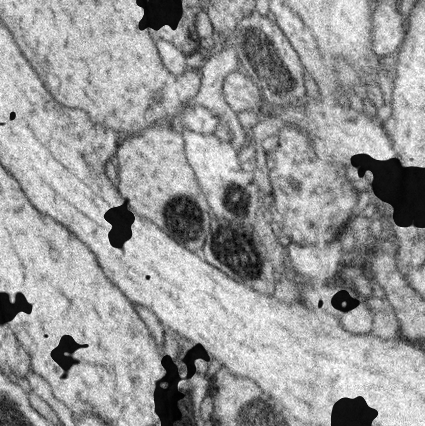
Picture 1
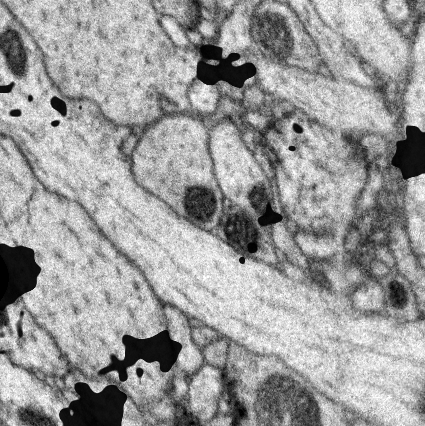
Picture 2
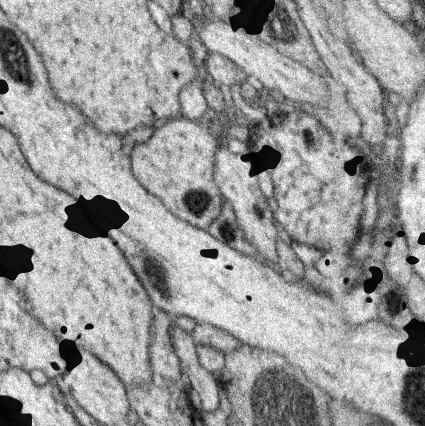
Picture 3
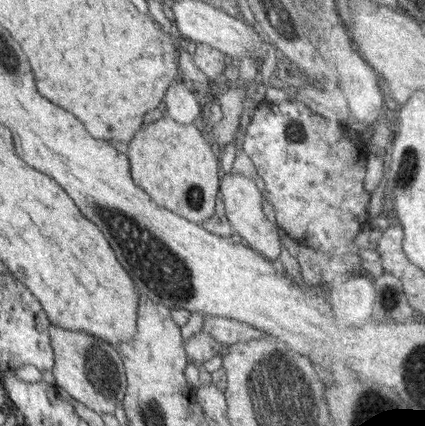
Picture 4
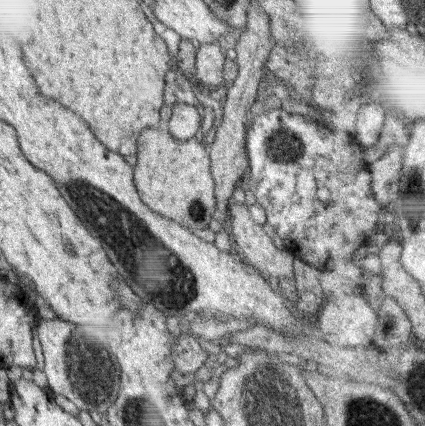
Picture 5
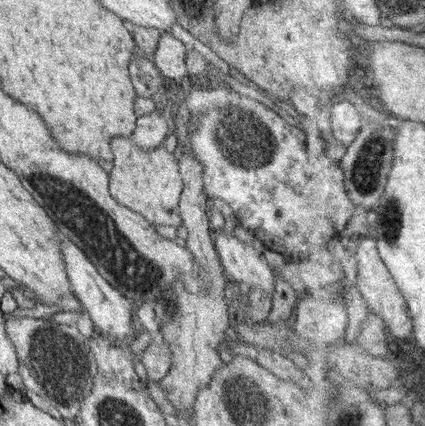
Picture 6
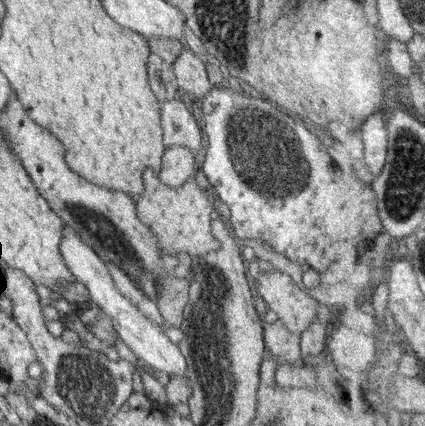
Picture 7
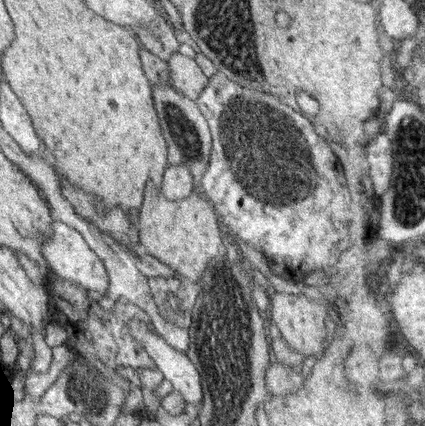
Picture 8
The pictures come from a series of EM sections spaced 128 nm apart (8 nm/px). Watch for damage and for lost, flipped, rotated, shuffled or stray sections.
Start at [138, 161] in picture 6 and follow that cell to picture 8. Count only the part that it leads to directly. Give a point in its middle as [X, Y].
[186, 234]

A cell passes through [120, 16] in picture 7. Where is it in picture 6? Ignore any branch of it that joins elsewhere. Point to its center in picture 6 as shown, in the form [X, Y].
[132, 0]

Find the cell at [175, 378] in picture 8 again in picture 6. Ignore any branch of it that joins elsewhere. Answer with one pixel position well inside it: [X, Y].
[110, 311]

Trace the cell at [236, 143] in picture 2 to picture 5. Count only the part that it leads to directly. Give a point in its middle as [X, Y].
[257, 247]

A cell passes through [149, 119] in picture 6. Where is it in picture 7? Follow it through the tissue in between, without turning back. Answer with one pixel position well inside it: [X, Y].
[178, 163]

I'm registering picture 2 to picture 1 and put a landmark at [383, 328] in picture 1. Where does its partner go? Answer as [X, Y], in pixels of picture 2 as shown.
[405, 304]

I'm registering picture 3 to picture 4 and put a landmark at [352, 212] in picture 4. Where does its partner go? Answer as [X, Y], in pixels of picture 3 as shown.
[355, 225]

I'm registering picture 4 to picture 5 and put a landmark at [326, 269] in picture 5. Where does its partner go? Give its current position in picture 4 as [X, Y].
[325, 257]

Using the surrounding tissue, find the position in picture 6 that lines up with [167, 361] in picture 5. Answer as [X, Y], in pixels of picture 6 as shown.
[146, 360]

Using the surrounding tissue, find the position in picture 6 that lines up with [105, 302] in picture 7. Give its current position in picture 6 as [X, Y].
[70, 277]

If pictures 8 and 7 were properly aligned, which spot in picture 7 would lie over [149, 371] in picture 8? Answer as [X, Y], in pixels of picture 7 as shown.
[139, 366]

